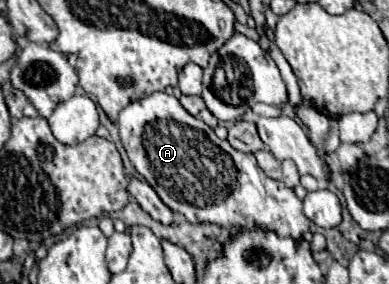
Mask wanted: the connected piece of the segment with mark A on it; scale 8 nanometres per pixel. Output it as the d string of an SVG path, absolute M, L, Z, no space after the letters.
M156 92L148 98L132 100L118 114L118 132L134 170L146 178L146 182L156 190L156 194L160 194L160 200L168 208L182 214L190 224L212 222L224 228L236 226L236 230L262 226L264 230L274 230L278 236L292 238L300 238L302 232L310 228L310 222L302 212L302 200L294 194L294 190L264 176L264 172L260 172L256 166L254 154L238 152L226 140L220 140L210 126L188 114L174 96Z

